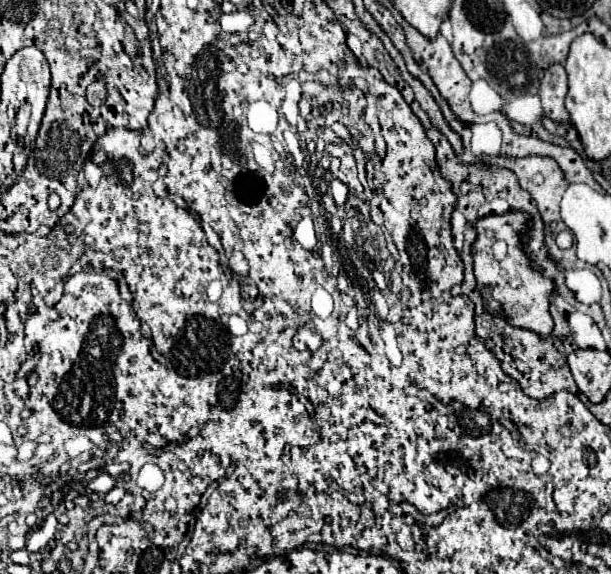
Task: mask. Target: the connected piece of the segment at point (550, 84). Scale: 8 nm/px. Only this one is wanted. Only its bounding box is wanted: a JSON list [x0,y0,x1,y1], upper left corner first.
[539,63,569,123]

